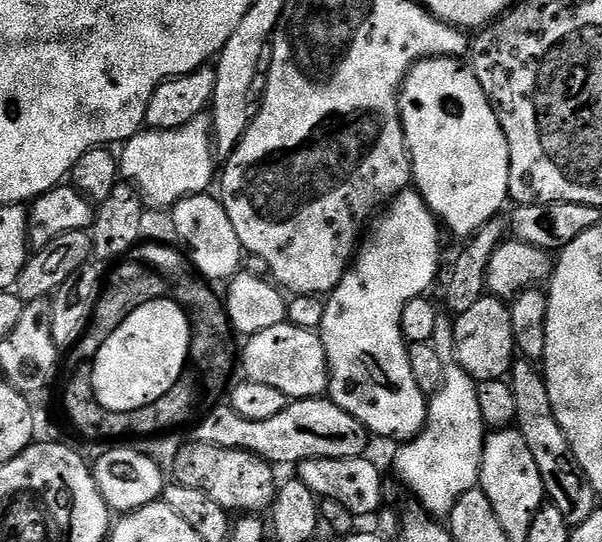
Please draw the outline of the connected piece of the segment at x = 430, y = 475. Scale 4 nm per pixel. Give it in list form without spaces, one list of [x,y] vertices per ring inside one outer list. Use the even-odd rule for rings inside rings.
[[[450,315],[437,318],[433,341],[437,354],[443,356],[443,387],[430,397],[427,406],[427,425],[414,440],[404,443],[395,456],[398,478],[415,494],[414,499],[432,517],[446,517],[455,503],[469,490],[479,487],[482,447],[471,448],[471,416],[473,420],[473,388],[470,383],[459,384],[461,369],[455,359],[455,329]]]

